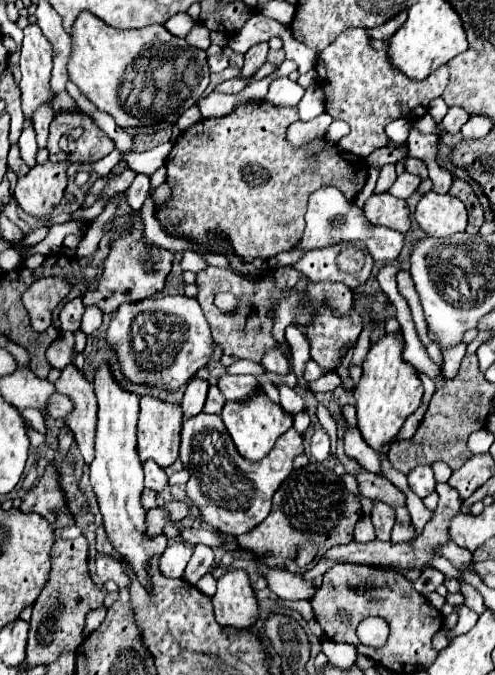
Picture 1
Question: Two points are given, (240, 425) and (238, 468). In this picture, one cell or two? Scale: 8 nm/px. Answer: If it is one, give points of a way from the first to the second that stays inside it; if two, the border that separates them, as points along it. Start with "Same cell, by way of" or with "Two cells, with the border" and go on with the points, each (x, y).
Two cells, with the border (220, 414), (238, 454), (253, 463), (261, 462), (261, 459), (264, 459), (273, 450), (275, 443), (280, 440), (281, 435), (284, 435), (293, 426)

